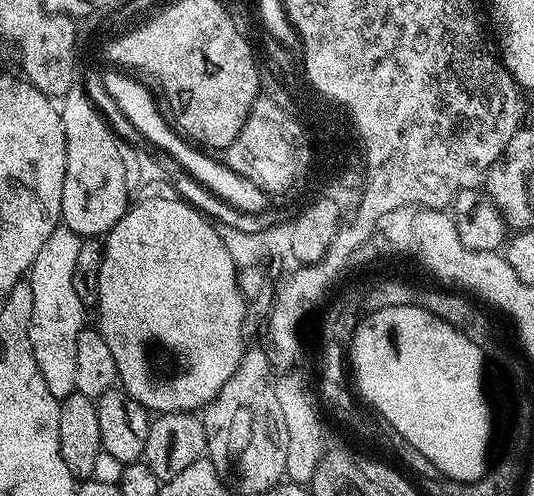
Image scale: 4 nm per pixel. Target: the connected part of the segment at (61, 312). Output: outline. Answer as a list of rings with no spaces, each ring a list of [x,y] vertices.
[[[58,225],[55,232],[43,244],[43,252],[35,256],[35,264],[29,270],[27,281],[33,297],[33,327],[31,344],[35,360],[47,388],[58,398],[64,400],[77,389],[75,384],[75,348],[79,336],[86,329],[87,308],[75,296],[75,260],[83,239],[71,232],[65,225]]]

